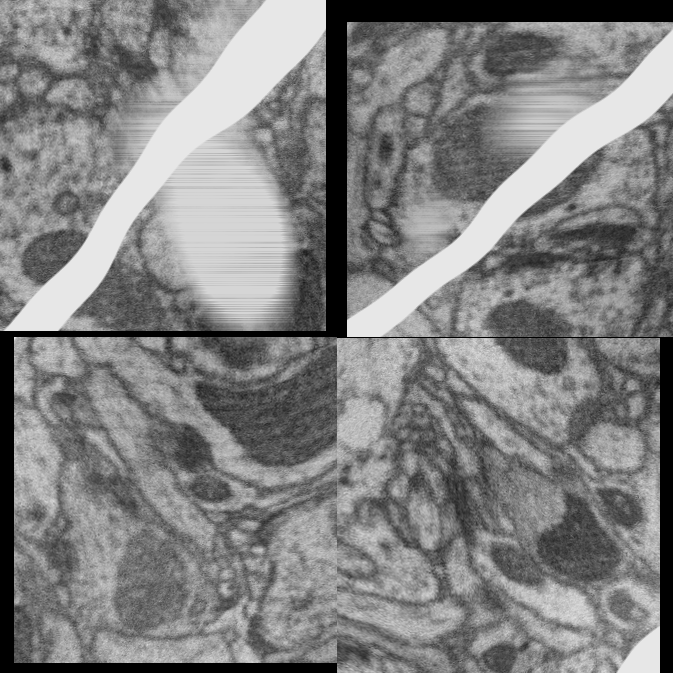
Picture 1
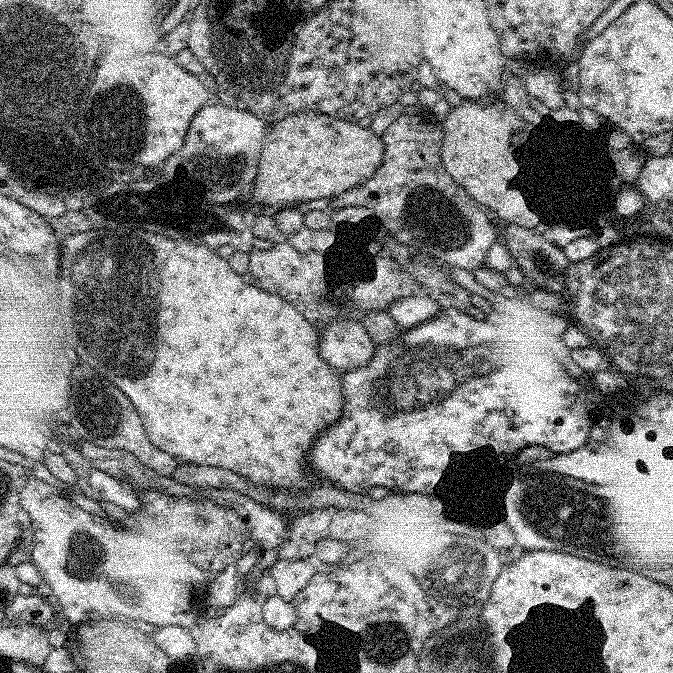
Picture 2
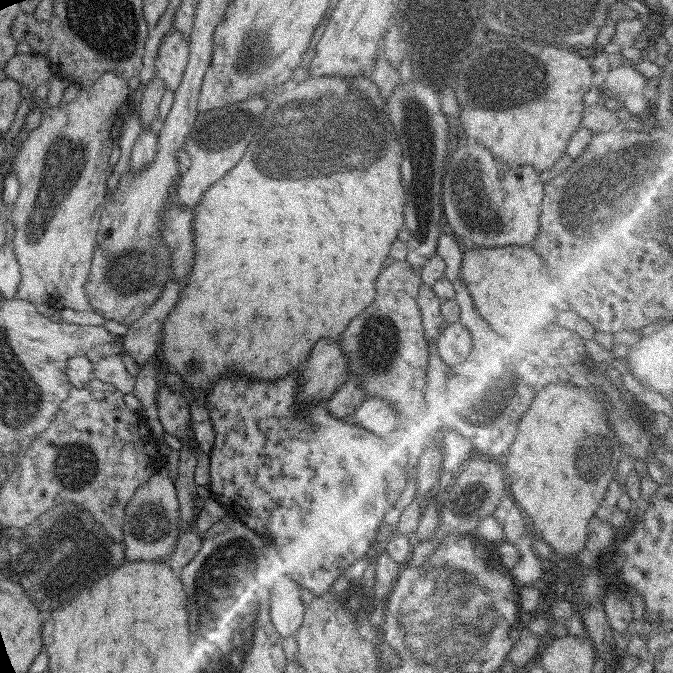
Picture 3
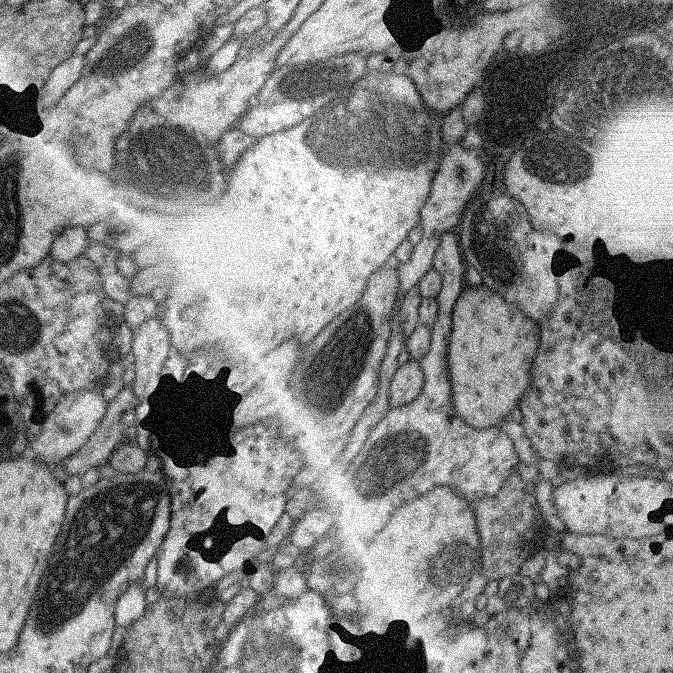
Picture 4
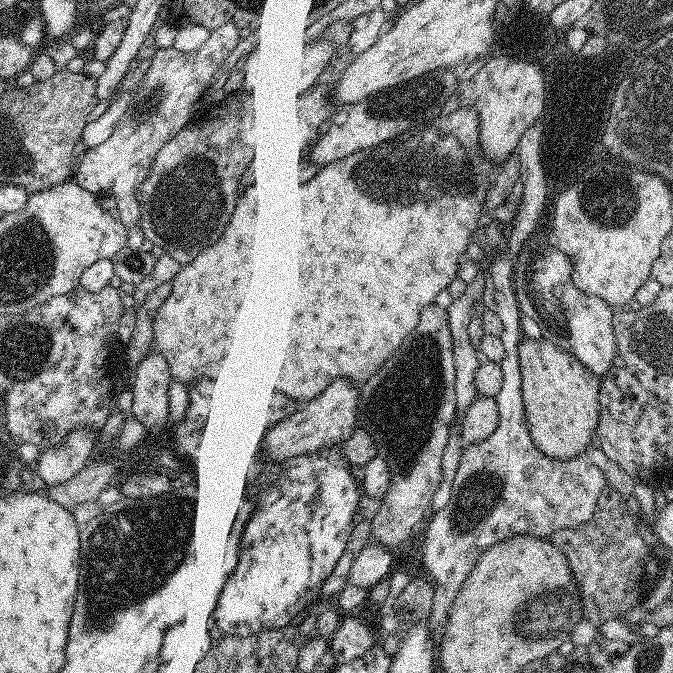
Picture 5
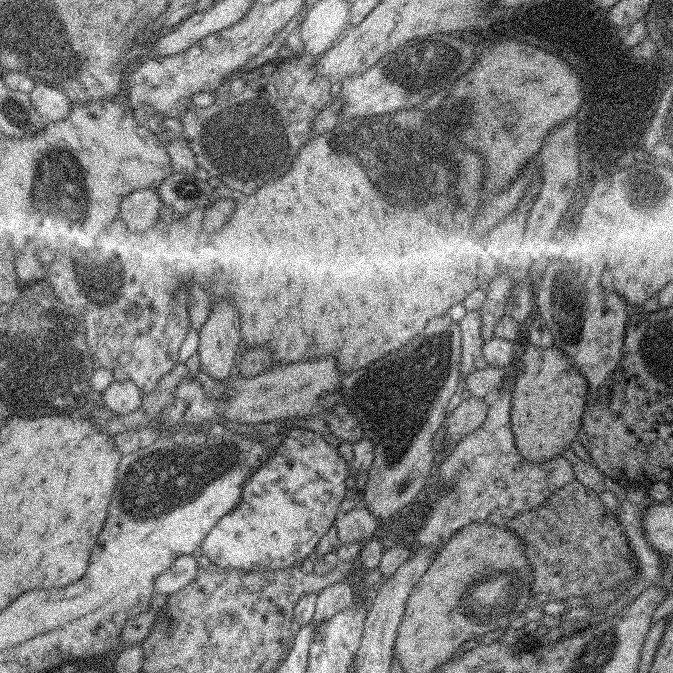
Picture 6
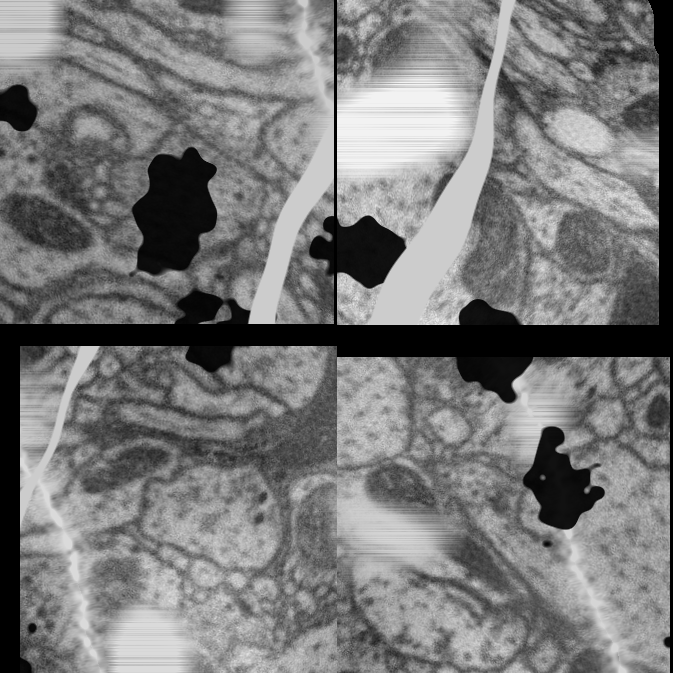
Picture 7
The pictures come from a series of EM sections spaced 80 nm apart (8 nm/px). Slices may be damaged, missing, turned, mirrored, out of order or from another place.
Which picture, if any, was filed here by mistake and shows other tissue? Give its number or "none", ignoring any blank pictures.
1

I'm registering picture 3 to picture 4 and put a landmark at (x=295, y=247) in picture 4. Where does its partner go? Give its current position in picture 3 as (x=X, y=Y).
(x=278, y=276)

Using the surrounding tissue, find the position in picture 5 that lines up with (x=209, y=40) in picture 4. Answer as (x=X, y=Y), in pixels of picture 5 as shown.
(x=241, y=65)

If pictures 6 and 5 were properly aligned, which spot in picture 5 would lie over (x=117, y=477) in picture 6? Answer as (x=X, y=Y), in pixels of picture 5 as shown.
(x=75, y=555)

